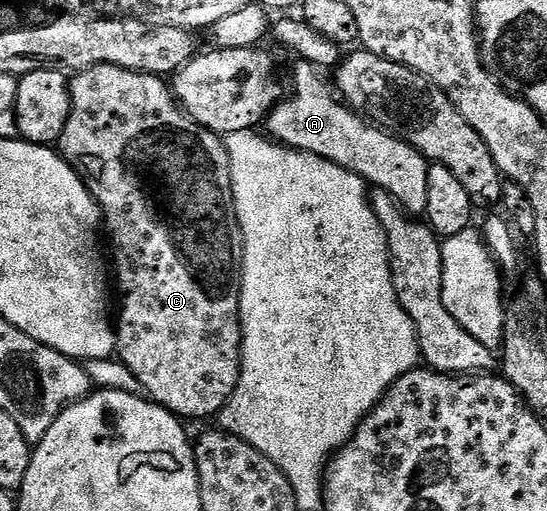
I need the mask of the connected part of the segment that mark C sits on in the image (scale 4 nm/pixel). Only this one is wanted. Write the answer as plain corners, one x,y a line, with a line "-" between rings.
95,65
75,74
68,90
72,106
58,142
58,152
84,181
84,186
96,200
106,222
107,240
108,237
112,240
110,261
111,264
112,261
116,264
116,285
120,288
121,299
124,300
120,322
117,320
114,325
118,359
128,368
130,375
151,400
177,417
215,418
230,399
240,378
240,268
244,262
244,239
240,235
240,225
236,222
232,177
228,174
228,152
224,150
223,140
201,127
180,108
172,95
169,82
160,75
134,73
113,65

